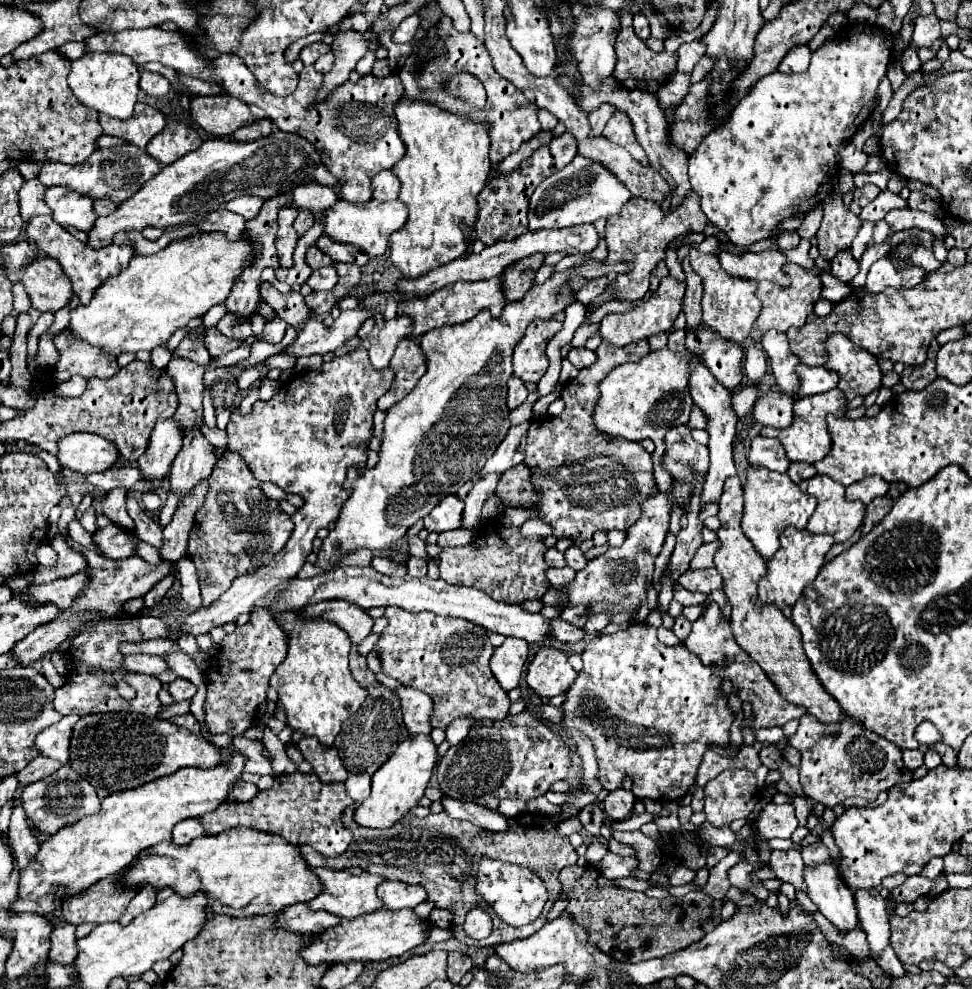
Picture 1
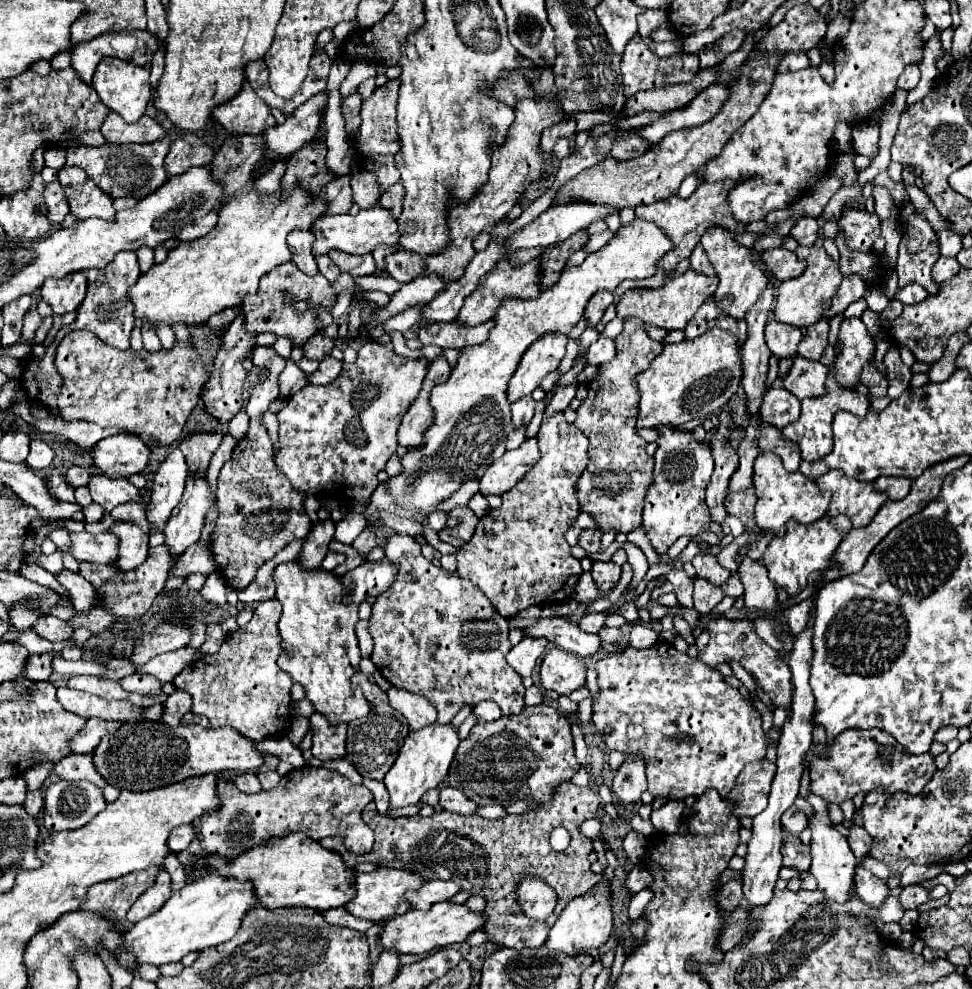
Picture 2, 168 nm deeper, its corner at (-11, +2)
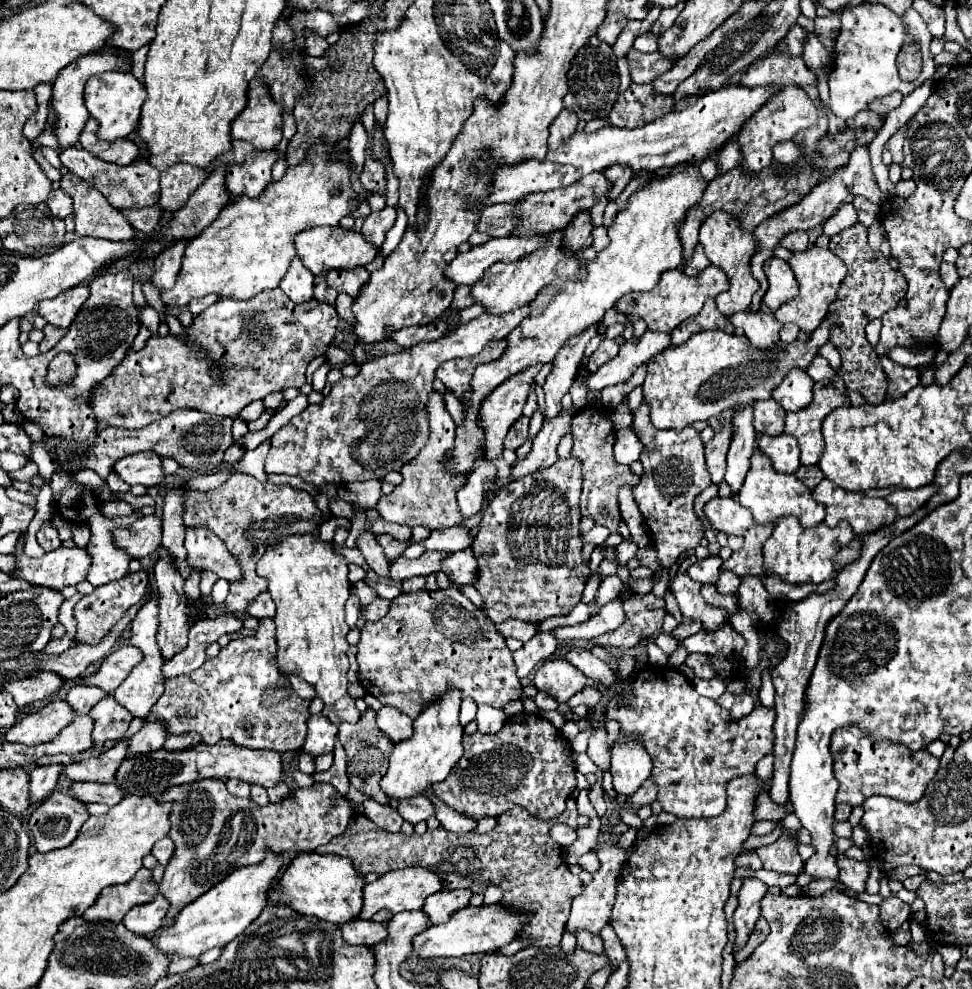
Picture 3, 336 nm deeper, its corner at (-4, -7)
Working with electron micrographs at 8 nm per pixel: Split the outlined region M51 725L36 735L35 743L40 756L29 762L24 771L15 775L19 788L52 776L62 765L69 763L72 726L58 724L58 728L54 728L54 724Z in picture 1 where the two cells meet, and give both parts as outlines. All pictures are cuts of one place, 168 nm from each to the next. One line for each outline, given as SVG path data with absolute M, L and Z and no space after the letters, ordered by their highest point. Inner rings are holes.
M54 724L51 725L39 732L39 735L36 735L36 746L40 755L53 758L53 760L61 762L62 765L66 765L66 763L69 763L72 726L58 724L58 728L54 728Z
M40 755L34 761L29 762L24 771L17 772L15 777L20 784L19 788L23 788L27 784L42 780L43 778L47 778L47 776L52 776L60 767L62 767L61 762Z

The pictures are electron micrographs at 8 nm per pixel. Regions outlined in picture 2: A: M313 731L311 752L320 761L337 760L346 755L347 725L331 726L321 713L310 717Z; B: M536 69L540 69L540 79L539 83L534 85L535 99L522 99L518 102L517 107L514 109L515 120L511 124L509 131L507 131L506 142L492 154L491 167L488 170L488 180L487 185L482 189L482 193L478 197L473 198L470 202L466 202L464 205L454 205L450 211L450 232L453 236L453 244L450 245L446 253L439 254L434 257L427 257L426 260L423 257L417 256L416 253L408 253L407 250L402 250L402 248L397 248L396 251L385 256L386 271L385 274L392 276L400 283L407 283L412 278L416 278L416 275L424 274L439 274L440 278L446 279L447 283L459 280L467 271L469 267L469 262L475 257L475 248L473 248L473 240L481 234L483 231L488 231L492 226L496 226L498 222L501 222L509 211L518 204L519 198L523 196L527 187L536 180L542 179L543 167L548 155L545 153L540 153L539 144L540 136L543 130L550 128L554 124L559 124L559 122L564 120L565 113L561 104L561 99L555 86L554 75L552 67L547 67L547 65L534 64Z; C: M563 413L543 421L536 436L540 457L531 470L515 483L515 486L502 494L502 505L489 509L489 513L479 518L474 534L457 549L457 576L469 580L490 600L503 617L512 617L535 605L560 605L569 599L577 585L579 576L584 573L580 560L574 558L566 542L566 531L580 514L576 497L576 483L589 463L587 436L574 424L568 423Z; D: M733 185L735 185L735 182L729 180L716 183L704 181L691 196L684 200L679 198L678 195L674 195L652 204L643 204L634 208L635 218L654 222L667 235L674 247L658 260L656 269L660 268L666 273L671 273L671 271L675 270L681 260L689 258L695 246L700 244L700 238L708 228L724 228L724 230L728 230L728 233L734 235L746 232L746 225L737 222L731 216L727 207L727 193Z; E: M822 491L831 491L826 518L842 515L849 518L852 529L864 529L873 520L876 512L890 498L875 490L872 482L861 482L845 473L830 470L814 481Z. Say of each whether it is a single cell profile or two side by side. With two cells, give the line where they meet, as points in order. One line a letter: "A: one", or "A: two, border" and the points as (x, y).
A: one
B: one
C: one
D: one
E: one

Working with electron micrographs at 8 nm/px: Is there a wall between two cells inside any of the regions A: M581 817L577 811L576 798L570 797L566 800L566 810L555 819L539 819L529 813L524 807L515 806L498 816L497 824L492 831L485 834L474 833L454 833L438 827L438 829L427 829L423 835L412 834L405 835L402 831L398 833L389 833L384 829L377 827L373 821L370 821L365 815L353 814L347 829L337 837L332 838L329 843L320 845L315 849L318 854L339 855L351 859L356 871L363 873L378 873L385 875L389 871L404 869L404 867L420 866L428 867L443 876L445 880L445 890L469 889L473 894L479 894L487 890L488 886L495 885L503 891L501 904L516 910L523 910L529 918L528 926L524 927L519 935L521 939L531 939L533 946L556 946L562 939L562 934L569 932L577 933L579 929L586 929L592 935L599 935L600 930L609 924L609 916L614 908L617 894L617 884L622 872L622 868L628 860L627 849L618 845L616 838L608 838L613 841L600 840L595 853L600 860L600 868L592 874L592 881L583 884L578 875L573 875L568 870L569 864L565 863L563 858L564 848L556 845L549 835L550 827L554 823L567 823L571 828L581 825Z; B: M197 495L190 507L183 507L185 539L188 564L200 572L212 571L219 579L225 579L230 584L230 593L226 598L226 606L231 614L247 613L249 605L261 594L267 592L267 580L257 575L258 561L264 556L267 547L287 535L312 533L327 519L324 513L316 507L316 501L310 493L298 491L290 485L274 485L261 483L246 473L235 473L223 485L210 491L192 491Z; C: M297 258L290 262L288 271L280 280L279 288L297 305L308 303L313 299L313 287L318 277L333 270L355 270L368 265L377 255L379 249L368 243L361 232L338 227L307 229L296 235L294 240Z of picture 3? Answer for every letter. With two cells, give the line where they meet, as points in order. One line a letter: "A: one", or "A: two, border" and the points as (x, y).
A: two, border (583, 884), (579, 893), (571, 901), (565, 930)
B: two, border (185, 527), (204, 525), (221, 540), (239, 564), (242, 572), (242, 580), (230, 584)
C: two, border (297, 258), (307, 268), (316, 278)

